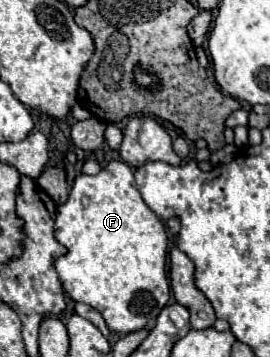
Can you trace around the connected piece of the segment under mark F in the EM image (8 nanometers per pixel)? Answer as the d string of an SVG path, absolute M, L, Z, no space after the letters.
M112 160L96 176L76 176L66 204L58 206L56 238L68 248L68 254L56 260L56 272L62 288L74 302L84 302L96 308L104 316L106 324L118 334L154 326L156 316L170 300L166 274L168 236L162 220L144 204L134 182L134 172L126 162Z

